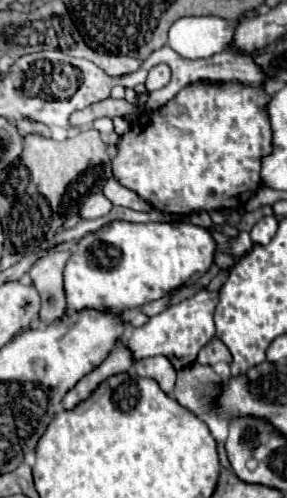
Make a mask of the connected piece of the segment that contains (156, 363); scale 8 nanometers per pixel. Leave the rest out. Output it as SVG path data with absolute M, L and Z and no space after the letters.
M147 357L135 363L135 371L139 377L151 377L159 383L159 387L171 395L175 385L175 369L167 357Z

